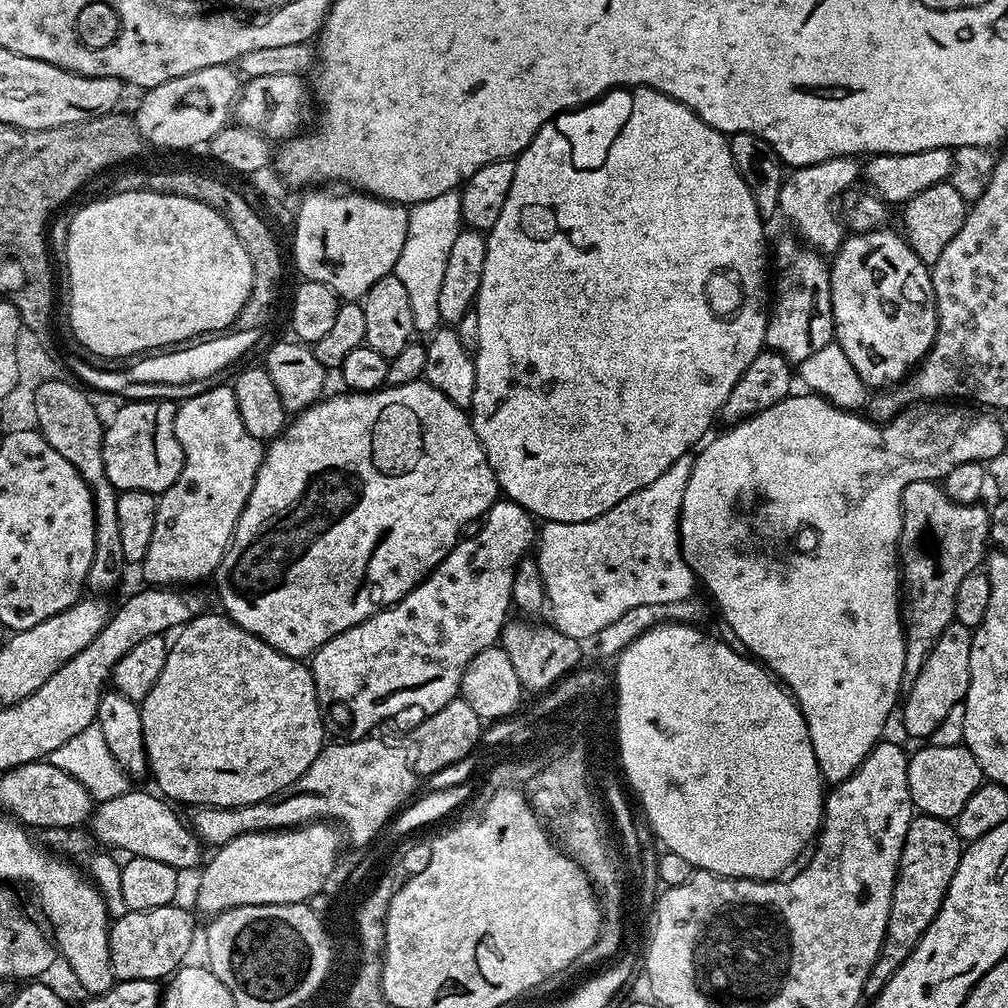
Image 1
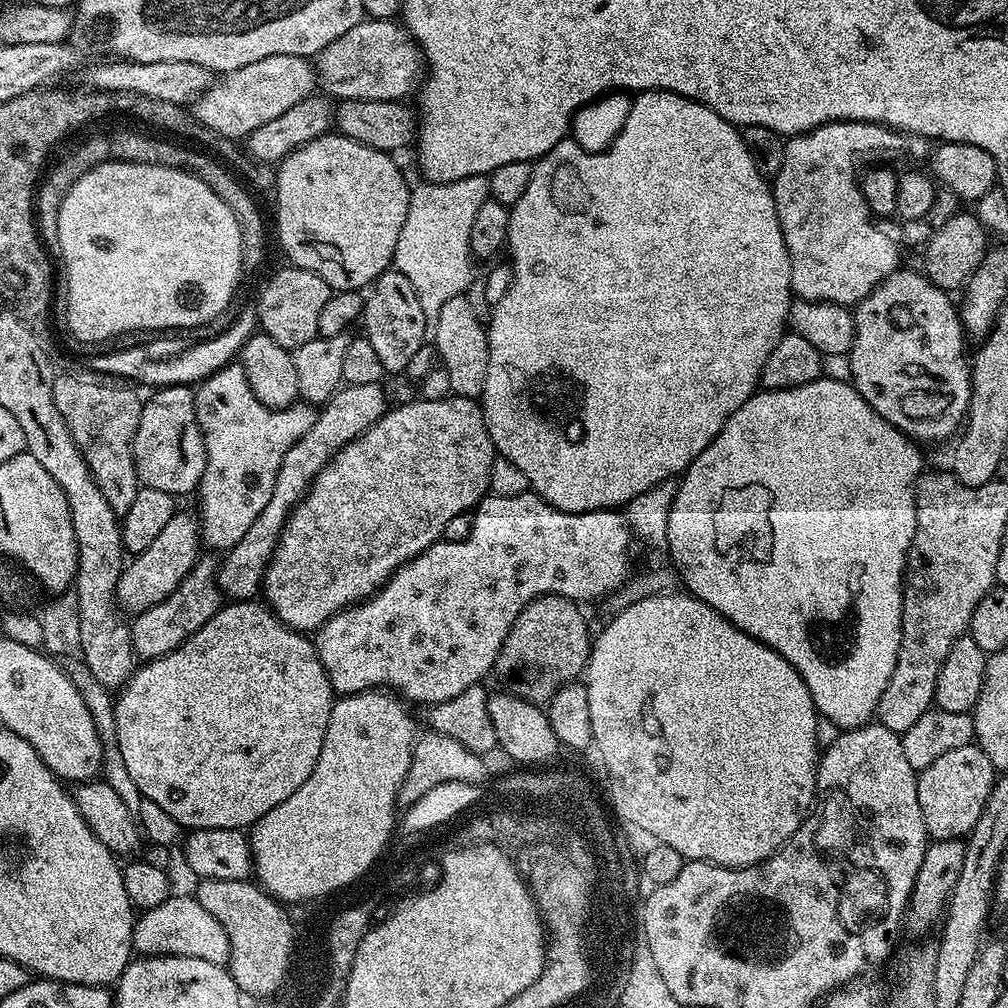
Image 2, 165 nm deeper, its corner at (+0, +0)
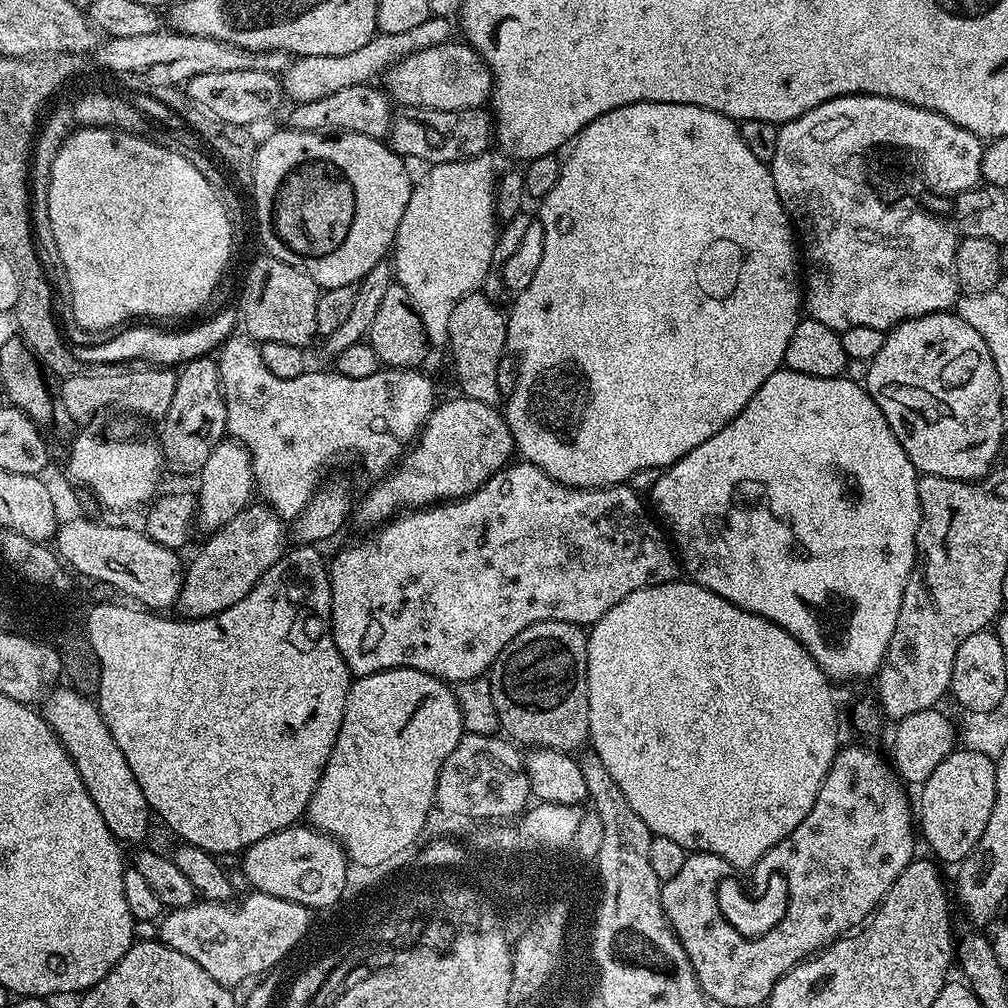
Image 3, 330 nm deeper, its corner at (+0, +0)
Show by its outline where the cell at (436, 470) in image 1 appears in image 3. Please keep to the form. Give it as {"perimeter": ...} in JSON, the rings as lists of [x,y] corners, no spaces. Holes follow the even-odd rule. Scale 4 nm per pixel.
{"perimeter":[[[467,398],[459,399],[448,400],[445,404],[444,401],[437,403],[430,418],[425,422],[424,429],[401,456],[399,463],[387,473],[386,478],[377,479],[373,483],[376,485],[361,498],[360,505],[357,508],[355,505],[355,519],[357,516],[364,524],[380,526],[405,510],[419,510],[449,500],[460,500],[481,488],[495,472],[499,472],[513,459],[512,435],[503,415],[491,404],[483,404]]]}

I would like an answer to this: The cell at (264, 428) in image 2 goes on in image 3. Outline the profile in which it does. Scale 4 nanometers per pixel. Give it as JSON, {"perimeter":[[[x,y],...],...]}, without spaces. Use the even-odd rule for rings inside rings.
{"perimeter":[[[233,334],[220,345],[218,363],[220,365],[220,389],[224,395],[224,405],[226,406],[227,435],[239,440],[244,445],[244,449],[250,453],[252,456],[252,478],[259,499],[272,507],[280,515],[281,520],[285,522],[295,520],[302,509],[312,500],[318,488],[318,483],[316,484],[316,482],[320,478],[320,468],[326,461],[336,455],[342,456],[346,452],[353,452],[358,459],[364,460],[364,468],[372,475],[372,478],[380,478],[390,472],[399,463],[401,456],[404,455],[409,445],[420,435],[420,431],[424,429],[425,422],[430,418],[433,408],[438,403],[436,388],[432,385],[431,378],[424,373],[424,370],[415,368],[385,367],[381,371],[370,374],[370,378],[346,378],[334,370],[328,370],[328,372],[305,370],[298,378],[278,378],[278,374],[270,374],[270,370],[266,367],[266,362],[262,362],[260,344],[244,334]]]}

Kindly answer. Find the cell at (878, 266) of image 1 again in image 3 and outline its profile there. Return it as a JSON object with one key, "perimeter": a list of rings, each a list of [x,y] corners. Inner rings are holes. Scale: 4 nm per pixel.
{"perimeter":[[[955,311],[931,312],[913,320],[903,320],[901,324],[891,329],[884,337],[882,350],[878,350],[878,354],[869,363],[866,387],[874,398],[878,410],[882,410],[886,422],[890,422],[890,430],[894,430],[898,442],[902,442],[902,450],[906,450],[917,473],[975,482],[983,480],[989,472],[993,471],[994,465],[997,463],[997,461],[995,462],[996,455],[1000,452],[1000,443],[1004,440],[1004,411],[1006,411],[1000,398],[998,370],[995,368],[994,358],[991,357],[991,352],[987,348],[986,342],[982,340],[981,334],[978,334],[969,323],[964,322]]]}

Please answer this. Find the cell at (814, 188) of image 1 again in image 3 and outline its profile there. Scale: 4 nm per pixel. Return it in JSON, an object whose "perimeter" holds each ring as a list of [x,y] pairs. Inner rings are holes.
{"perimeter":[[[839,96],[833,100],[822,102],[814,106],[806,114],[798,118],[788,120],[785,124],[779,125],[778,147],[774,150],[774,158],[771,162],[772,177],[774,178],[774,190],[778,190],[778,198],[784,203],[784,211],[790,217],[791,227],[798,237],[799,247],[802,249],[802,308],[811,319],[822,322],[822,326],[830,326],[835,332],[844,332],[854,326],[870,326],[881,330],[891,330],[903,320],[913,320],[919,316],[925,316],[931,312],[946,312],[955,305],[958,299],[958,281],[954,275],[956,262],[956,246],[958,243],[957,233],[953,225],[920,208],[907,208],[904,202],[891,202],[887,204],[878,193],[872,189],[870,176],[865,171],[862,161],[864,153],[872,147],[885,144],[888,147],[902,146],[908,154],[918,158],[918,168],[924,171],[924,180],[936,192],[952,192],[959,194],[968,188],[977,187],[981,183],[980,162],[984,157],[985,145],[981,137],[974,135],[970,130],[950,122],[942,114],[934,110],[919,108],[913,104],[907,104],[901,100],[895,100],[889,96]]]}

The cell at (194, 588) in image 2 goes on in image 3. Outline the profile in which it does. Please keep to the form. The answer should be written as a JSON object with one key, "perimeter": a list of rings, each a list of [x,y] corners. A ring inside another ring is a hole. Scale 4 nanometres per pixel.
{"perimeter":[[[253,502],[226,526],[217,528],[207,537],[208,541],[200,548],[200,553],[187,565],[184,585],[178,594],[174,608],[181,617],[198,620],[202,616],[213,616],[234,602],[242,602],[250,590],[278,562],[286,551],[286,524],[272,507],[263,502]]]}

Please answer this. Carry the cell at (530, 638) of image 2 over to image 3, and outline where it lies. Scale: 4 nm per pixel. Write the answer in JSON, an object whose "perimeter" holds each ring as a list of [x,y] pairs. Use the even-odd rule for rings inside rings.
{"perimeter":[[[547,620],[526,626],[526,630],[522,630],[522,634],[512,639],[502,650],[502,654],[498,654],[487,678],[494,706],[498,709],[501,729],[517,745],[528,744],[529,749],[549,748],[572,754],[575,753],[575,748],[583,749],[589,743],[588,638],[581,625]]]}

